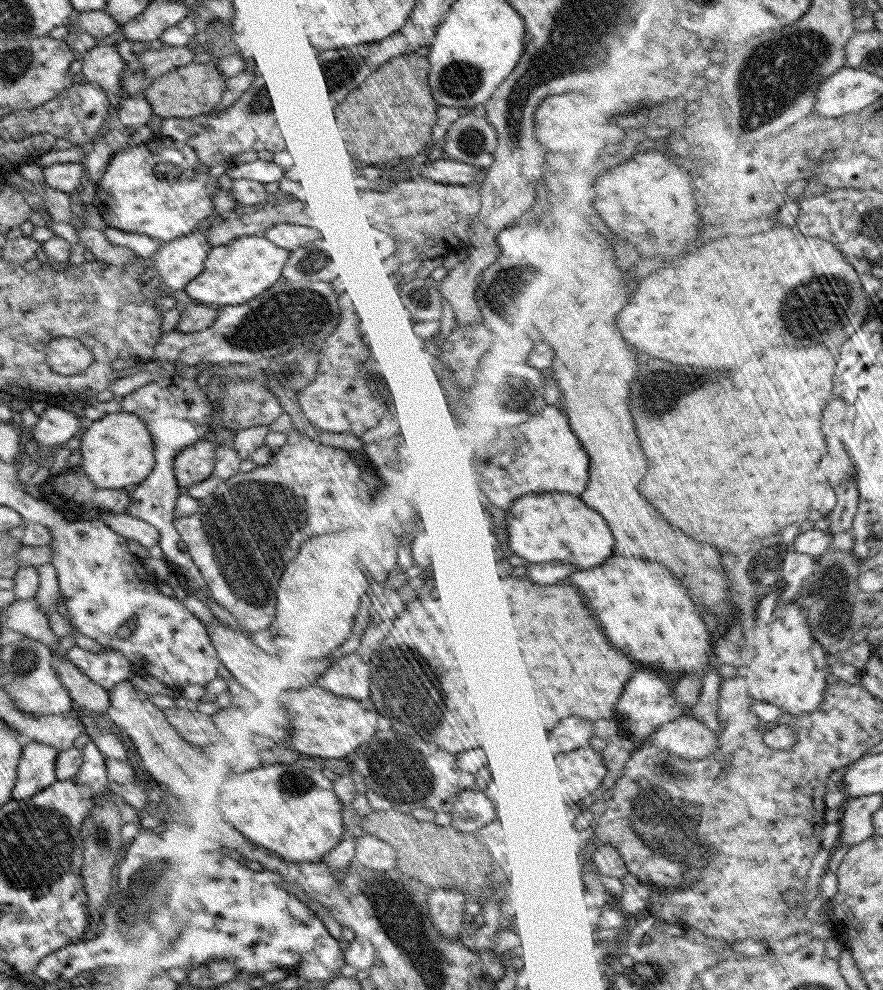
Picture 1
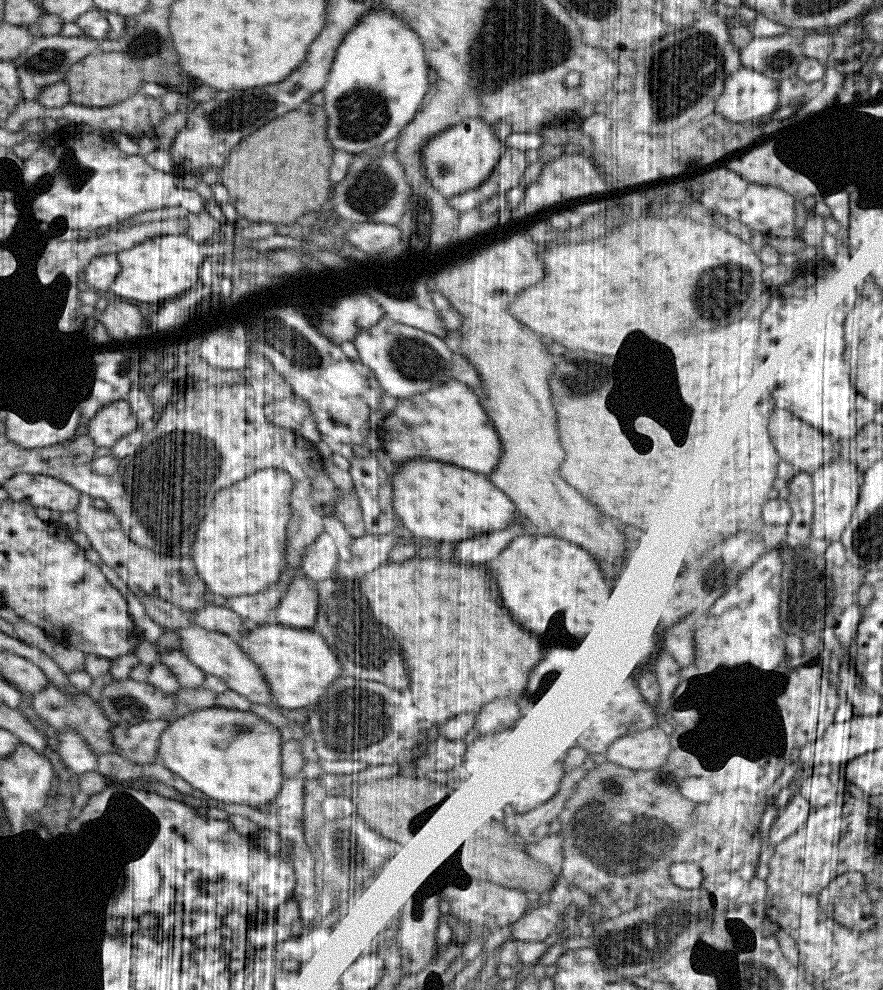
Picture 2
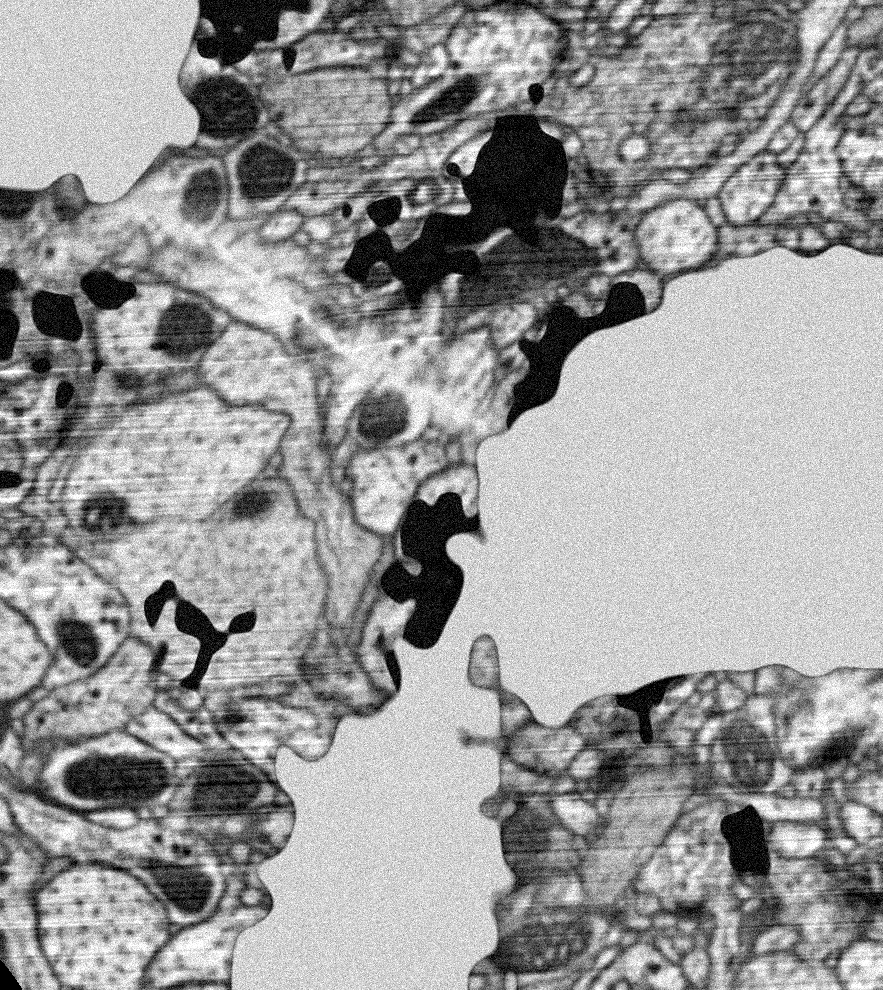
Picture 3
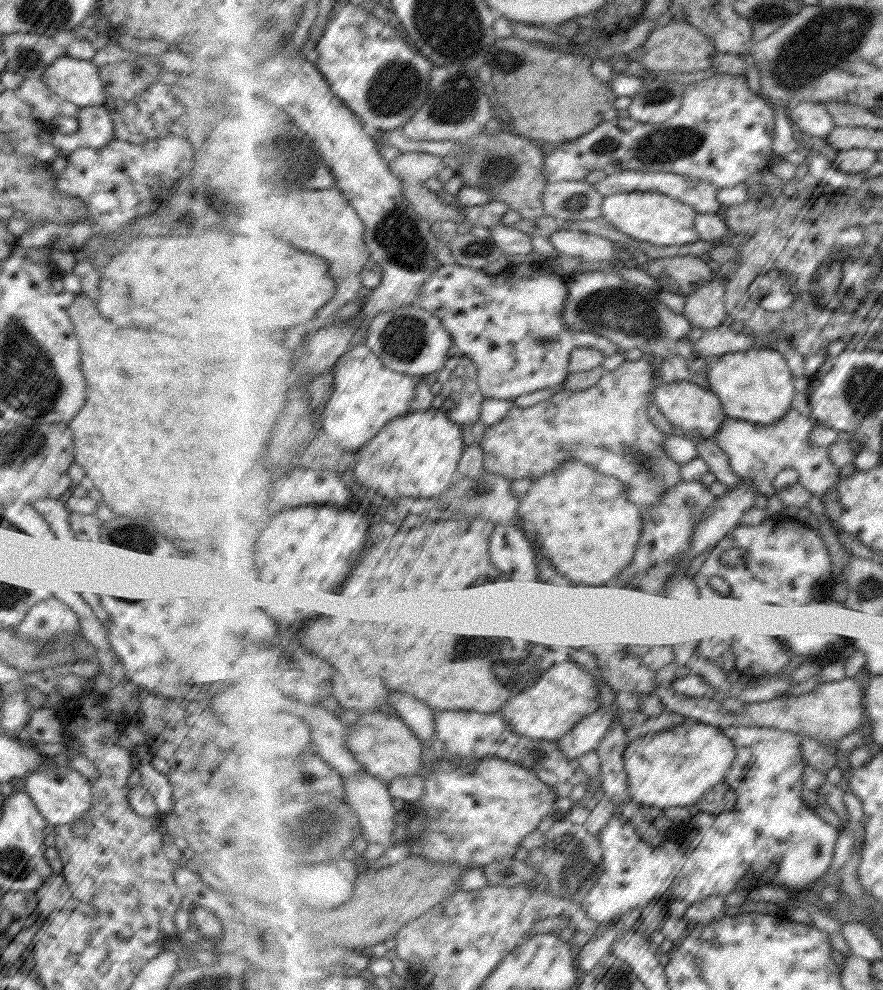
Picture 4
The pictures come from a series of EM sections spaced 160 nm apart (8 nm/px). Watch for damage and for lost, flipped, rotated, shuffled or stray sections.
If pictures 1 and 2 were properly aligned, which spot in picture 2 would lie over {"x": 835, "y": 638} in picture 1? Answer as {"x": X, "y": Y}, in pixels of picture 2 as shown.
{"x": 801, "y": 614}

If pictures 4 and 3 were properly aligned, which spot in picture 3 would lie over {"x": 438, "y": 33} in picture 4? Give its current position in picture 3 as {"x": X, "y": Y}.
{"x": 206, "y": 119}

